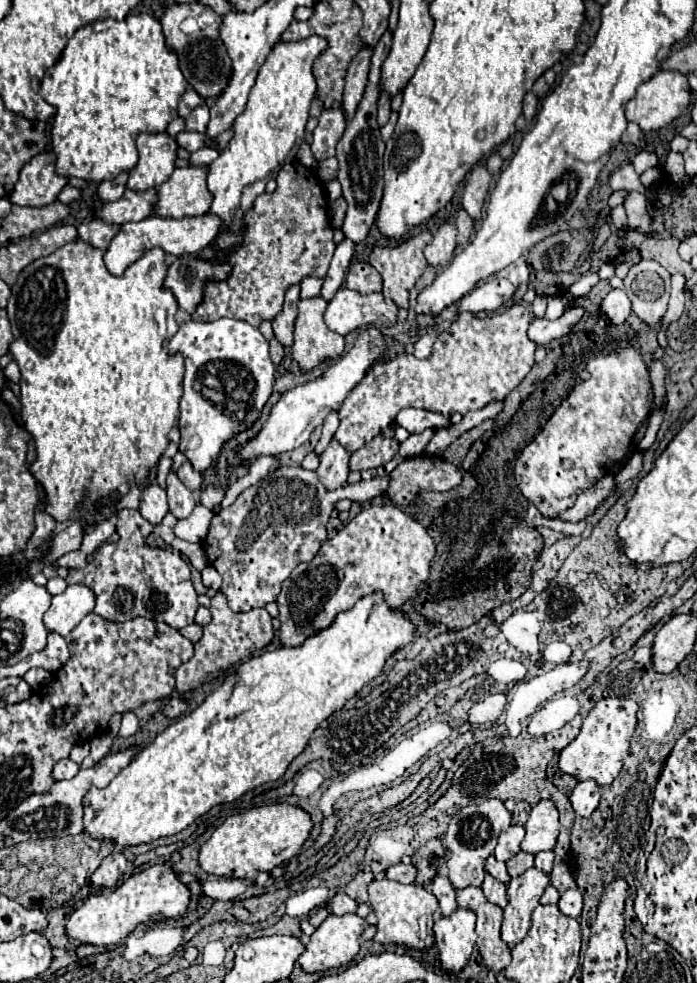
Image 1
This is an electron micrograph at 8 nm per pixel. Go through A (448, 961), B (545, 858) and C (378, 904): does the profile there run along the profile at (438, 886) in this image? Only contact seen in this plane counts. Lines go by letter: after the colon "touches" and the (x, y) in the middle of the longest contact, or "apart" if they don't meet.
A: touches (448, 914)
B: apart
C: touches (437, 900)

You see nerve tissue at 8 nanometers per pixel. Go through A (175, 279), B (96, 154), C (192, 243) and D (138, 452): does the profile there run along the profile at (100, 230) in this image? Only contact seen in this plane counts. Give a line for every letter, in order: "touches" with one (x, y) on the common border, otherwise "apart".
A: apart
B: apart
C: touches (114, 236)
D: touches (91, 244)

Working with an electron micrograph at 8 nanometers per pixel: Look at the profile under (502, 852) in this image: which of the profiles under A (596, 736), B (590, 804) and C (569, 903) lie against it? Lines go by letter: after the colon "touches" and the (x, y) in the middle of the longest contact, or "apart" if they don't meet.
A: apart
B: apart
C: apart

